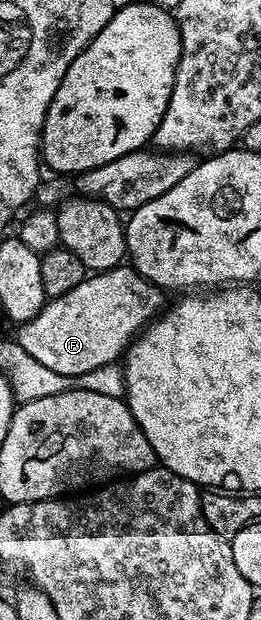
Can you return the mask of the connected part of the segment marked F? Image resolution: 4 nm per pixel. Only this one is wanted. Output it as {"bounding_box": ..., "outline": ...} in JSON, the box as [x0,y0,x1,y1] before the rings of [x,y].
{"bounding_box":[16,263,165,377],"outline":[[[121,263],[110,270],[87,276],[62,296],[49,298],[36,317],[17,328],[16,341],[29,356],[48,369],[68,377],[80,376],[104,364],[117,362],[139,333],[165,308],[164,297],[165,292],[148,282],[132,265]]]}

